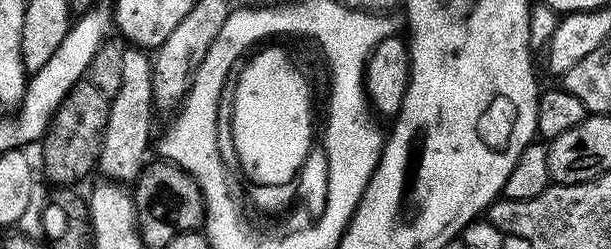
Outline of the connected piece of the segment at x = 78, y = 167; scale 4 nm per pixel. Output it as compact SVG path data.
M89 78L77 80L68 90L68 94L60 102L60 106L54 111L54 118L46 129L46 135L41 141L42 156L46 159L46 176L55 186L73 185L73 180L82 180L86 174L97 165L98 155L102 149L102 139L108 126L108 114L110 113L111 97L104 90L93 84Z

